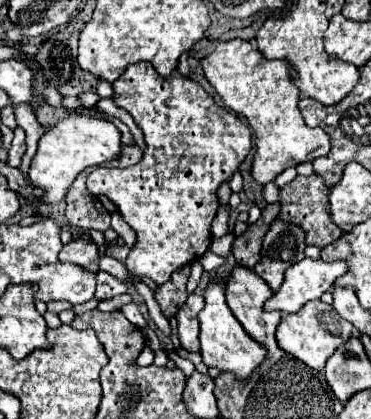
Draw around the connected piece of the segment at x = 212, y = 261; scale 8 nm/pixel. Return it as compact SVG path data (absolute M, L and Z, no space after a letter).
M208 250L206 253L204 253L204 255L202 255L202 257L199 258L199 261L203 266L203 269L210 272L226 263L226 258L220 257Z

